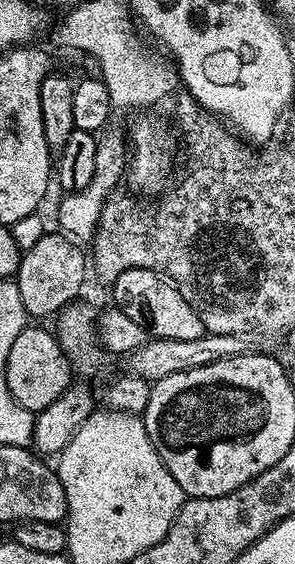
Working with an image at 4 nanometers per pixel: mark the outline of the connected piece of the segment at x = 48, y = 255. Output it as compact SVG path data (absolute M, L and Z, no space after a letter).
M58 231L47 233L44 237L39 237L28 244L21 263L19 264L19 272L17 274L17 284L21 291L21 303L25 303L25 311L28 318L35 319L35 317L51 317L63 312L68 305L76 300L75 297L79 293L79 288L83 285L83 280L86 279L87 273L89 277L89 261L83 258L83 253L76 242L70 241Z

